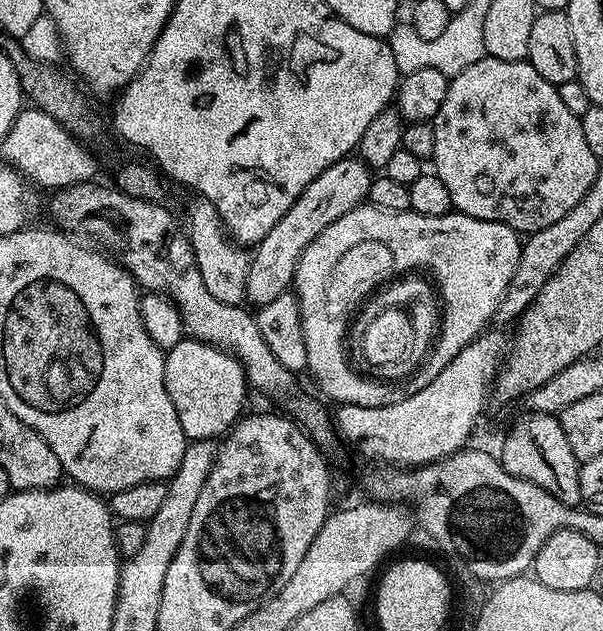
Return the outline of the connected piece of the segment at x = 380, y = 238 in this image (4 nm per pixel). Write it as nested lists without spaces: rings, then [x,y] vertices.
[[[362,203],[347,211],[347,215],[335,219],[331,227],[324,229],[305,248],[293,276],[292,288],[301,308],[303,337],[307,343],[308,372],[313,373],[318,387],[331,400],[337,401],[338,406],[379,407],[377,401],[393,403],[393,397],[401,397],[401,393],[369,393],[369,381],[357,381],[357,377],[353,377],[349,369],[345,369],[345,361],[341,361],[341,329],[345,329],[345,323],[349,320],[349,293],[353,293],[355,281],[371,283],[371,275],[375,277],[381,267],[385,267],[387,273],[387,263],[389,267],[404,268],[408,271],[417,271],[420,265],[426,265],[427,268],[433,269],[432,280],[439,290],[443,307],[449,310],[449,317],[461,317],[461,321],[453,321],[453,325],[465,325],[465,317],[486,317],[492,322],[497,316],[503,291],[507,291],[507,283],[511,283],[511,275],[515,275],[522,244],[522,238],[509,225],[475,219],[471,215],[456,211],[432,217],[412,211],[392,213],[376,209],[368,203]]]

